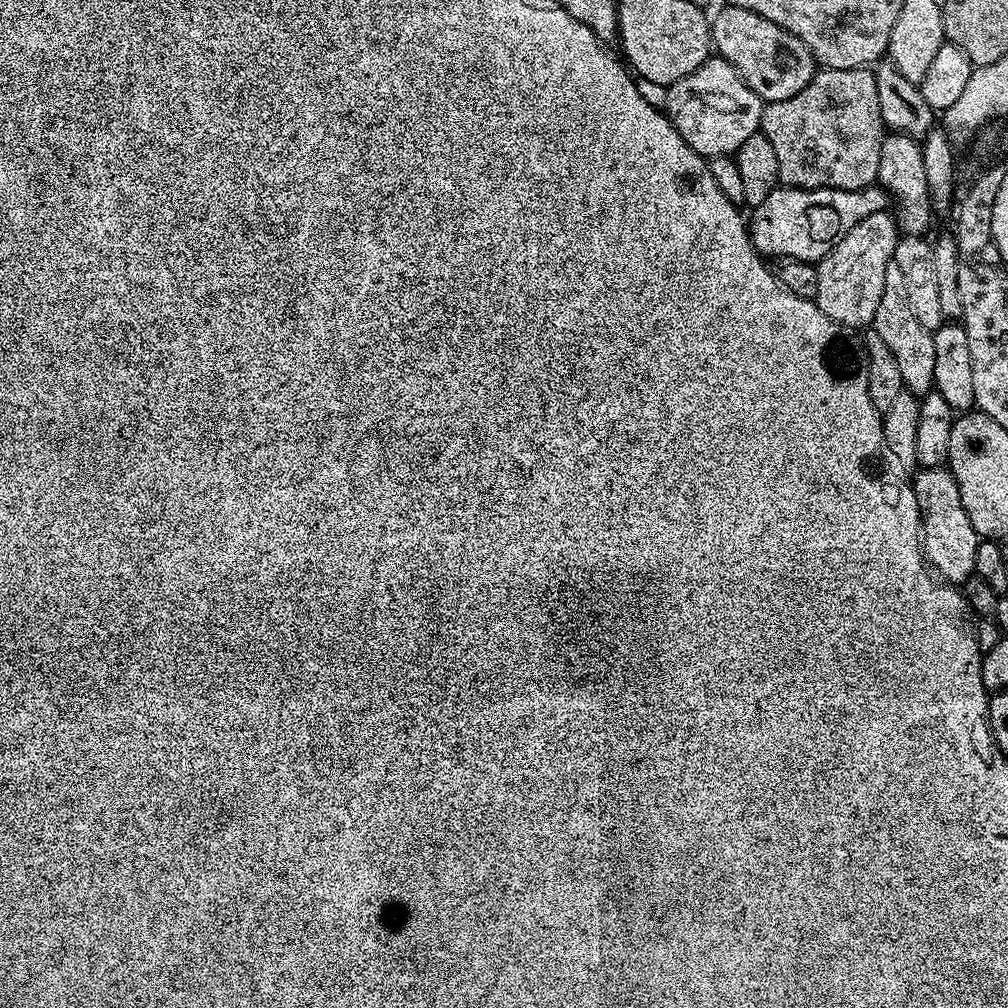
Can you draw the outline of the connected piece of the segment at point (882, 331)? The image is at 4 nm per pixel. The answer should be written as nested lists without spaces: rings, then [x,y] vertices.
[[[888,267],[884,275],[882,302],[878,302],[878,310],[874,314],[871,327],[886,342],[890,354],[894,354],[894,362],[898,362],[898,371],[902,374],[905,389],[917,398],[923,398],[934,388],[934,342],[932,332],[923,328],[914,318],[914,310],[910,310],[908,299],[904,293],[904,283],[895,267]]]

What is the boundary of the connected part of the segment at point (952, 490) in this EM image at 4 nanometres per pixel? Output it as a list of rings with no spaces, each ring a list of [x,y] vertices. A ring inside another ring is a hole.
[[[947,467],[920,468],[916,480],[911,481],[912,489],[920,511],[920,539],[925,561],[941,581],[953,586],[963,585],[974,575],[974,554],[982,537],[970,526],[966,509],[962,506],[962,494],[958,494],[958,482]]]

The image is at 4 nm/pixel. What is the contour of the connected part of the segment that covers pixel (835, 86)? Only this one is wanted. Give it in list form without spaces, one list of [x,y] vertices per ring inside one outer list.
[[[871,67],[854,70],[820,68],[812,81],[794,98],[765,103],[760,119],[760,131],[770,138],[774,155],[778,157],[780,184],[789,188],[833,188],[834,190],[862,190],[877,183],[878,154],[886,129],[878,110],[876,73]]]

